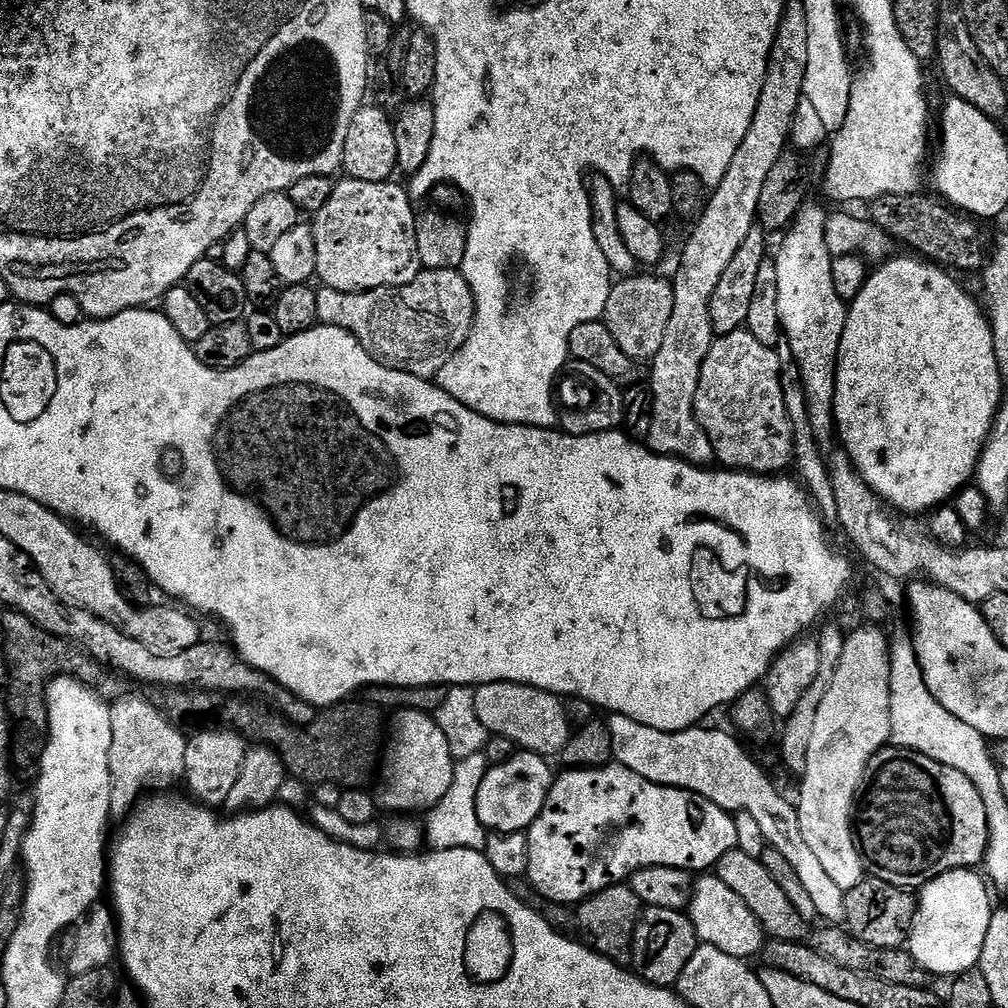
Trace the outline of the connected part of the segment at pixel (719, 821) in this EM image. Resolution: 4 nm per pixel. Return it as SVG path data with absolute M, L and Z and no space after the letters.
M611 762L604 767L569 767L564 773L557 775L552 781L552 789L538 814L538 818L526 830L528 837L528 874L527 879L533 888L546 898L550 898L559 904L569 906L579 905L585 900L589 900L594 893L606 890L618 882L629 879L633 872L640 871L646 867L676 867L691 873L700 874L705 870L715 869L716 864L724 857L731 848L737 847L738 835L735 830L733 813L724 812L714 802L702 798L693 792L687 792L681 788L667 788L661 784L650 782L642 778L642 774L634 774L634 770L626 770L621 764Z

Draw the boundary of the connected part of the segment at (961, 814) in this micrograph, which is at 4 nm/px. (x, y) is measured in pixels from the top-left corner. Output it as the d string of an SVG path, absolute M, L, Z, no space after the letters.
M885 746L866 766L864 779L854 812L854 835L869 877L890 882L890 886L919 890L947 872L983 865L988 849L986 805L962 770L942 766L942 762L934 762L934 758L926 758L921 752Z

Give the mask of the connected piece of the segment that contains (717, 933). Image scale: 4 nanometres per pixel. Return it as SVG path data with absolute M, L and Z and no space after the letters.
M714 874L701 875L695 881L686 915L694 926L696 939L700 944L714 946L722 950L722 954L730 954L730 958L748 962L751 961L751 956L756 956L759 952L761 955L765 951L764 927L760 925L758 918L754 918L750 906L746 906L746 902L742 902L742 898L738 898L738 894L734 894L734 890L730 890L730 886L726 886L726 882L722 882Z

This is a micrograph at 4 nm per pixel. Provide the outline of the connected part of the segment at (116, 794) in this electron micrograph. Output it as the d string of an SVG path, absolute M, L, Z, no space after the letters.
M140 698L117 699L111 706L110 806L113 817L124 818L136 808L146 790L160 790L171 780L179 781L186 766L189 737L165 718L155 703Z

